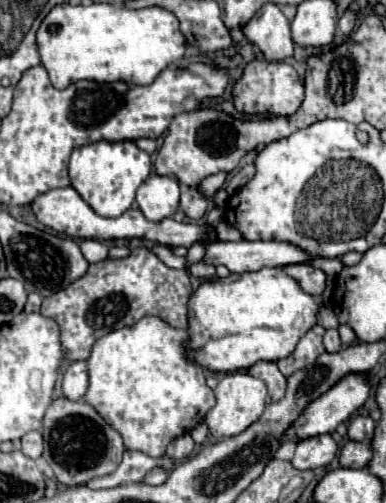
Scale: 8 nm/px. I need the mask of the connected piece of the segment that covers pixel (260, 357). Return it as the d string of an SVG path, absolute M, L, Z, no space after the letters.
M263 267L255 273L231 273L229 277L225 279L211 279L211 281L205 281L195 293L193 297L189 299L189 335L193 337L193 341L189 341L189 349L195 351L195 361L201 361L203 367L211 369L211 371L223 371L223 373L231 373L231 371L237 371L237 369L247 369L249 365L257 363L257 361L279 361L279 359L285 359L293 353L295 345L299 343L299 339L311 329L317 325L317 313L319 313L319 303L315 301L315 297L311 297L309 293L305 293L297 281L293 281L293 277L289 277L283 269L277 269L277 267Z

